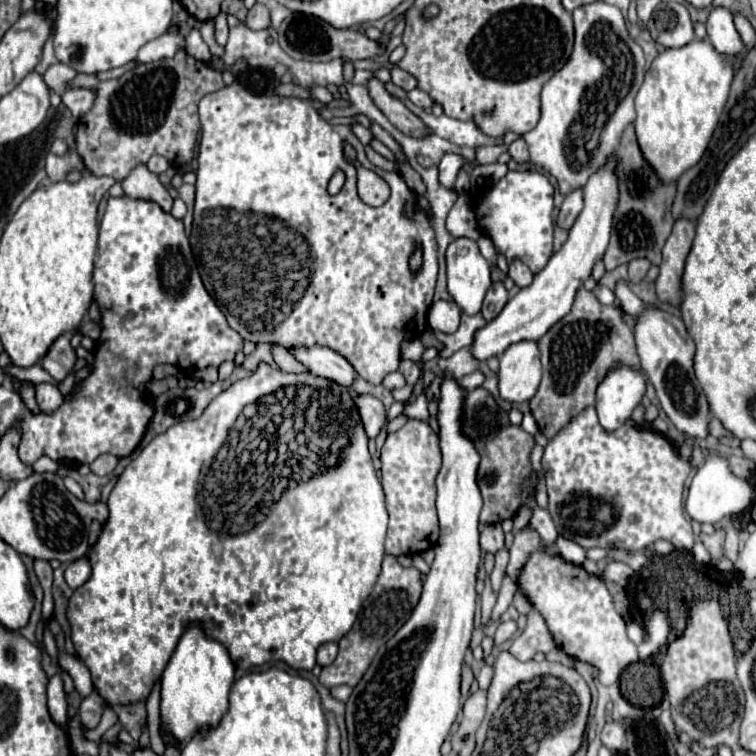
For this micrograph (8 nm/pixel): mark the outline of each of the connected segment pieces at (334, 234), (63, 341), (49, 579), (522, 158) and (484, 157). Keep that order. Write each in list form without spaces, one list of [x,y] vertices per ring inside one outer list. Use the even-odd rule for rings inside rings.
[[[237,80],[213,94],[207,94],[199,102],[199,116],[201,116],[201,142],[199,142],[199,156],[197,156],[197,192],[195,192],[195,214],[193,214],[193,230],[191,230],[191,248],[193,256],[197,262],[197,270],[203,278],[203,284],[207,292],[213,296],[217,306],[223,310],[227,316],[227,322],[233,330],[241,334],[243,340],[251,340],[255,344],[267,342],[267,344],[281,344],[285,348],[291,346],[313,346],[321,344],[327,346],[335,352],[339,352],[343,358],[349,360],[349,364],[357,370],[361,378],[365,378],[371,384],[381,384],[383,378],[391,372],[397,370],[401,362],[401,342],[403,340],[415,340],[419,338],[425,328],[427,328],[427,310],[433,302],[433,292],[435,292],[435,282],[437,282],[437,242],[435,242],[435,232],[431,224],[427,224],[427,216],[423,216],[421,210],[407,210],[407,204],[413,202],[413,192],[405,184],[405,180],[397,172],[387,172],[377,166],[373,166],[365,158],[365,146],[357,140],[353,134],[351,126],[333,126],[329,124],[313,106],[309,100],[303,98],[293,98],[293,96],[277,96],[275,92],[267,96],[255,96],[247,92]],[[343,142],[349,142],[355,146],[359,154],[359,162],[365,168],[371,168],[377,172],[389,186],[391,186],[391,196],[389,200],[379,206],[367,206],[359,196],[357,196],[357,170],[345,162],[343,158]],[[343,170],[345,172],[345,184],[337,196],[327,194],[327,184],[331,176]],[[415,250],[421,250],[423,254],[423,264],[417,272],[411,270],[409,258]]]
[[[63,334],[45,354],[41,360],[41,366],[53,376],[55,382],[63,382],[71,372],[77,362],[77,352],[71,346],[71,340],[67,334]]]
[[[35,560],[33,568],[35,568],[37,580],[41,582],[41,586],[43,588],[51,588],[51,584],[53,584],[53,570],[51,570],[49,562],[47,560]]]
[[[515,140],[511,146],[509,146],[509,150],[507,150],[509,154],[511,154],[511,158],[517,162],[517,164],[525,164],[527,160],[529,160],[529,150],[527,150],[527,144],[525,144],[525,140]]]
[[[483,146],[483,148],[477,148],[477,162],[479,164],[491,164],[503,152],[505,152],[505,146]]]

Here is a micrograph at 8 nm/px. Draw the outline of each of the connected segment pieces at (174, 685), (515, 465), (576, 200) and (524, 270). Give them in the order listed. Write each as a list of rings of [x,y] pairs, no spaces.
[[[199,622],[189,624],[161,678],[161,716],[173,740],[187,742],[199,732],[199,728],[219,724],[221,716],[229,708],[227,694],[233,684],[233,676],[235,666],[227,648],[209,638]]]
[[[483,386],[465,394],[461,430],[475,444],[481,456],[477,470],[477,484],[483,496],[483,510],[479,522],[497,524],[507,518],[513,518],[521,506],[521,492],[531,476],[529,452],[535,444],[533,436],[527,434],[521,426],[513,426],[509,422],[507,410],[499,408],[495,398]]]
[[[575,190],[569,196],[565,196],[565,202],[559,208],[559,216],[557,216],[555,224],[563,230],[569,230],[573,226],[573,222],[577,220],[581,208],[583,208],[583,192]]]
[[[511,260],[507,274],[515,280],[515,284],[517,284],[519,288],[525,288],[525,286],[531,284],[531,280],[533,280],[533,272],[531,272],[521,260]]]

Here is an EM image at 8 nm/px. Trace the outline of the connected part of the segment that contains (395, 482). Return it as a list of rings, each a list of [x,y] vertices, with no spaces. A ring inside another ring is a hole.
[[[409,420],[401,430],[389,432],[381,448],[381,484],[387,496],[389,532],[385,552],[393,556],[421,554],[439,540],[439,520],[435,510],[435,476],[441,468],[439,436],[429,424]]]

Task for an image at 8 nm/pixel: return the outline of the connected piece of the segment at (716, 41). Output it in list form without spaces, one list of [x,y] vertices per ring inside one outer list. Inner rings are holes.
[[[717,6],[709,10],[709,18],[705,22],[707,36],[713,42],[713,46],[723,54],[737,56],[743,50],[743,42],[735,30],[733,16],[727,8]]]

